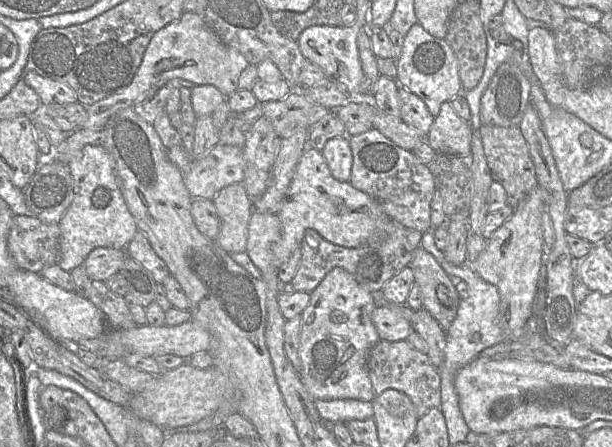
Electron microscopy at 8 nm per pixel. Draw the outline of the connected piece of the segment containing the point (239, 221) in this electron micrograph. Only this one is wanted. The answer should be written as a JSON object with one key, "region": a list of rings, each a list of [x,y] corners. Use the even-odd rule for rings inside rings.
{"region":[[[242,183],[228,185],[213,198],[221,220],[215,242],[227,253],[246,252],[253,202]]]}

